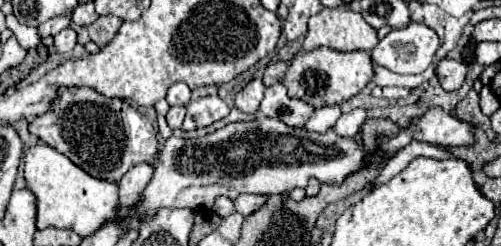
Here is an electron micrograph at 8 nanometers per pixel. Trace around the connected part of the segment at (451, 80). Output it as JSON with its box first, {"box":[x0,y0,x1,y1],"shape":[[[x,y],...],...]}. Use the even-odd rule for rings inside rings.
{"box":[436,58,466,90],"shape":[[[442,58],[436,66],[436,76],[444,90],[458,90],[466,78],[466,66],[452,58]]]}

